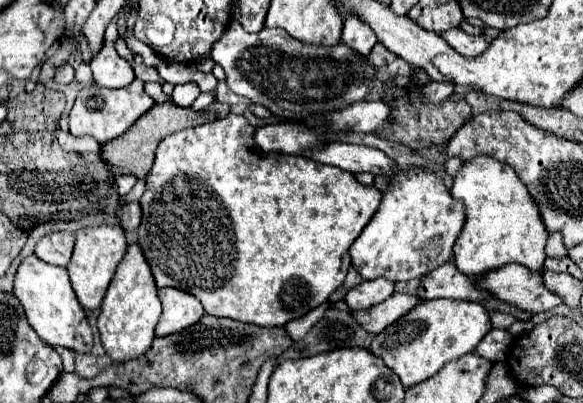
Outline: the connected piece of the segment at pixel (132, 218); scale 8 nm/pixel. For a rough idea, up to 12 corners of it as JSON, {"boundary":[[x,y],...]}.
{"boundary":[[138,201],[124,205],[122,225],[128,229],[138,229],[142,219],[142,209]]}

